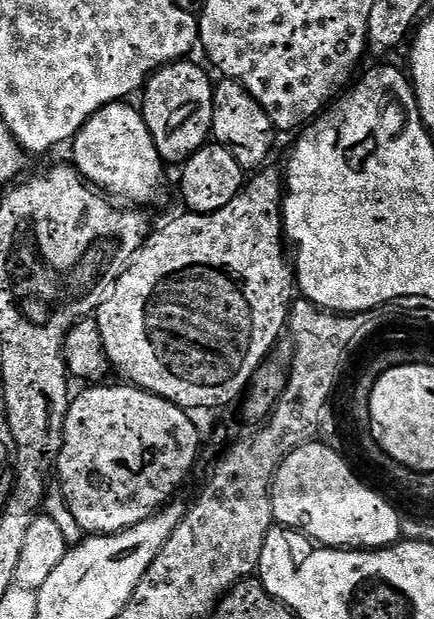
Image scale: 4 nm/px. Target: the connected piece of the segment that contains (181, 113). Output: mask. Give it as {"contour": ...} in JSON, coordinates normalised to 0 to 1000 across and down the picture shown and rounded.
{"contour":[[[424,94],[364,110],[339,124],[325,149],[325,179],[343,204],[343,216],[353,216],[366,254],[387,267],[419,267],[456,239],[488,225],[495,136],[477,124],[479,111],[465,102],[447,103],[445,99]]]}

